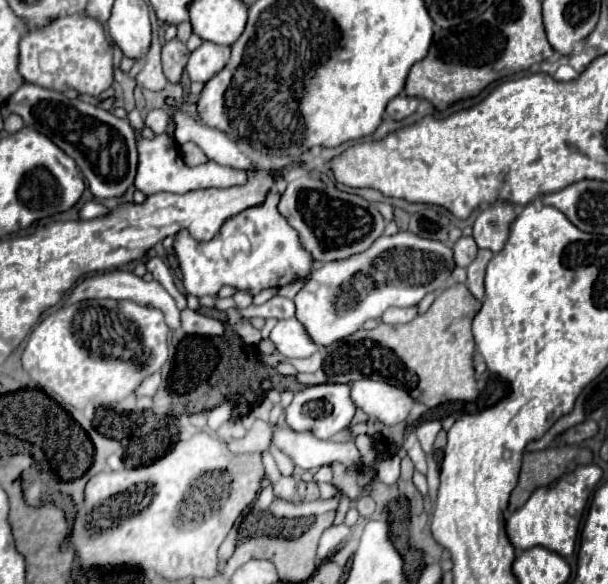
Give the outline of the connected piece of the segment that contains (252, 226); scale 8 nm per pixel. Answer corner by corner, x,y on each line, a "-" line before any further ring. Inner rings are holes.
270,191
263,205
251,207
227,219
221,227
221,233
217,233
211,241
195,241
189,231
175,235
175,253
183,271
183,285
187,295
217,295
217,291
225,285
257,295
263,289
283,287
307,277
315,261
301,247
297,233
279,213
279,200
280,195

